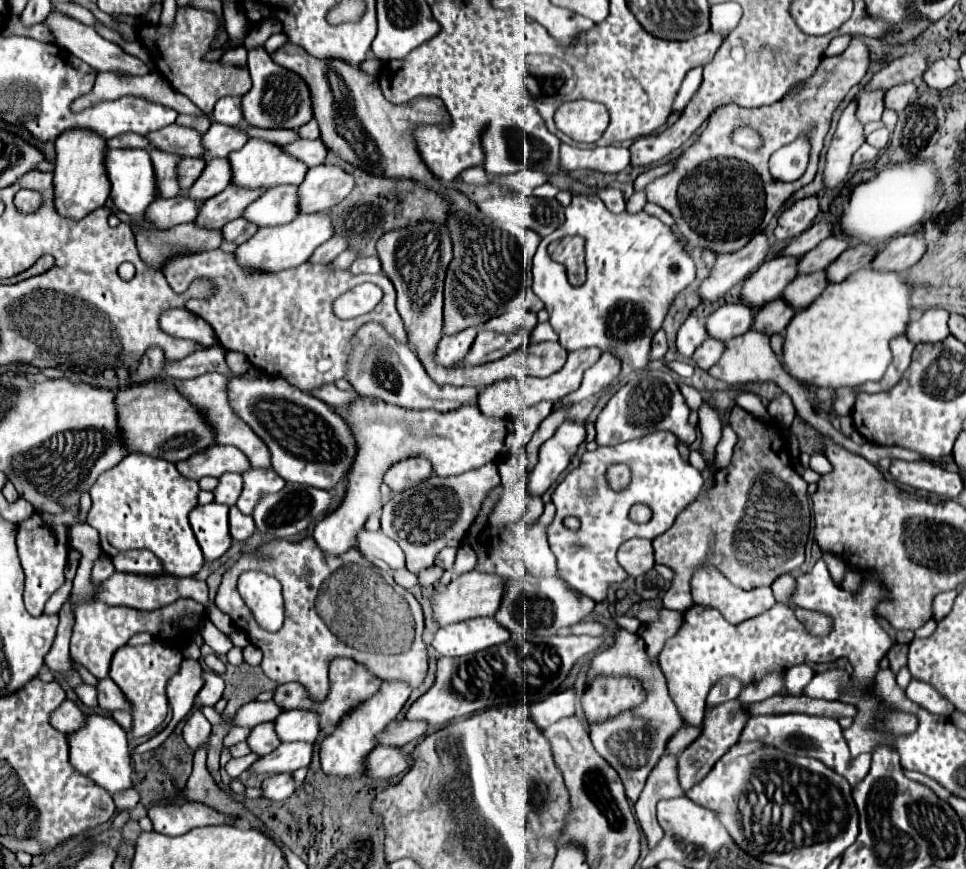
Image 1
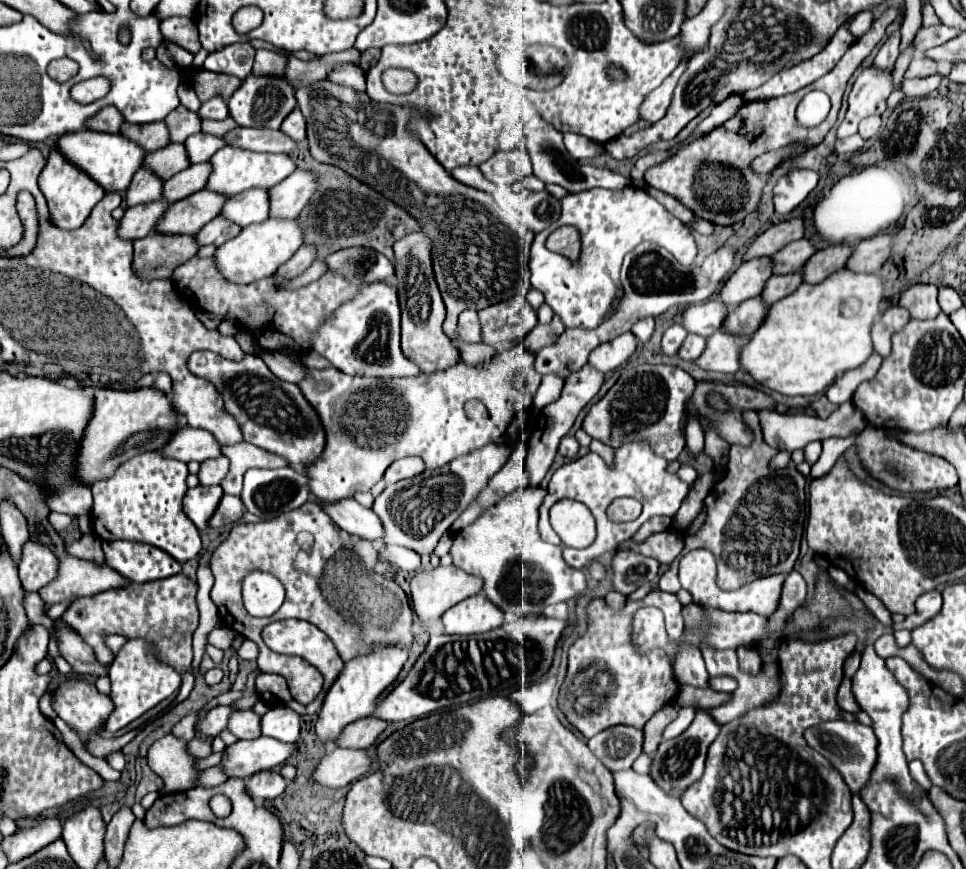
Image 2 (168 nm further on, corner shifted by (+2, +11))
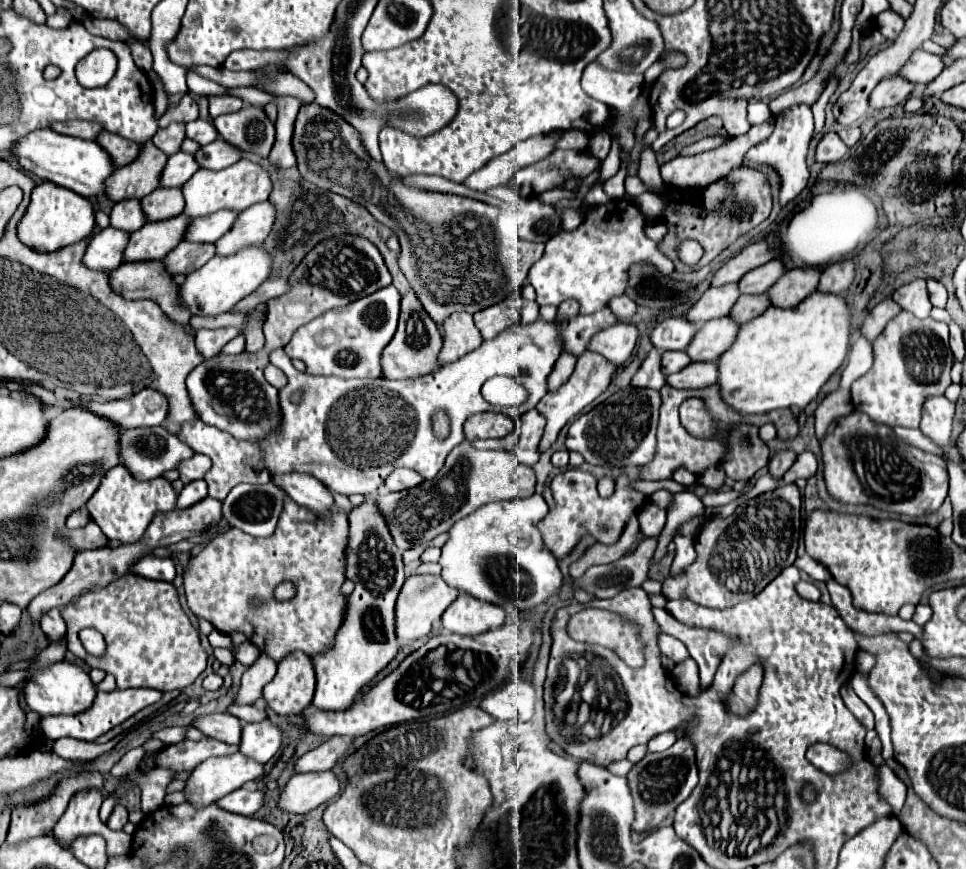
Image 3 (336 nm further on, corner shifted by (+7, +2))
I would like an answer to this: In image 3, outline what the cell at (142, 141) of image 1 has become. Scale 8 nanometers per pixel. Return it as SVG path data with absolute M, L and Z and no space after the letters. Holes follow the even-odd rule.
M92 121L54 123L52 129L60 135L70 135L70 137L80 137L80 139L96 139L104 131L104 127L100 127L100 123L92 123Z

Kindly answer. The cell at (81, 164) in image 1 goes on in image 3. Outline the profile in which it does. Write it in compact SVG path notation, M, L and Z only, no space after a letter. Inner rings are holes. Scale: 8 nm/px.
M44 181L44 183L36 185L32 191L32 203L18 225L18 237L30 249L56 251L60 247L86 239L90 235L92 227L94 227L94 209L88 199L76 195L74 191L70 191L66 187Z

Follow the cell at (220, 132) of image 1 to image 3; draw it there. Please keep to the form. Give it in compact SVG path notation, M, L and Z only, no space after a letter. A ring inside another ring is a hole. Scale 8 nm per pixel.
M178 151L176 155L168 157L168 163L162 171L162 187L180 187L184 185L196 171L200 169L200 165L196 163L196 157L192 153L184 153Z

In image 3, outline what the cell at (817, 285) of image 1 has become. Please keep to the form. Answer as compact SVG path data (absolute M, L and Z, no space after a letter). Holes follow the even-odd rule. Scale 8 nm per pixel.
M764 293L764 295L742 295L736 301L736 305L732 307L730 317L738 323L746 323L746 321L754 319L756 315L762 315L768 309L768 305L772 305L768 293Z

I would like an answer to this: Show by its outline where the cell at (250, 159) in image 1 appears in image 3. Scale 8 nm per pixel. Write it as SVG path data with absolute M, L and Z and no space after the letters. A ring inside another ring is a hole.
M242 159L242 161L234 163L232 167L226 167L220 171L208 171L208 169L196 171L196 175L192 175L192 179L188 183L184 183L182 191L184 191L184 199L186 199L184 213L190 217L202 217L202 215L216 213L220 209L244 211L246 207L250 207L254 203L266 201L268 195L272 193L272 179L270 179L268 171L264 167L260 167L258 163Z

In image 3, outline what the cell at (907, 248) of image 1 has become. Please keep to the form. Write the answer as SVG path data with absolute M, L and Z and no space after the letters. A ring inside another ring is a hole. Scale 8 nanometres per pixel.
M852 259L828 265L822 271L818 291L824 291L824 293L844 293L852 285L854 275L856 275L856 269L854 269L854 261Z

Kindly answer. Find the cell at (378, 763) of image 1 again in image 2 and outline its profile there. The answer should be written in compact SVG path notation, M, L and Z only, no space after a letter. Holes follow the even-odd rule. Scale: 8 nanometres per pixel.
M335 748L333 752L327 752L315 766L313 780L323 788L343 788L359 780L369 770L369 764L371 760L365 750Z

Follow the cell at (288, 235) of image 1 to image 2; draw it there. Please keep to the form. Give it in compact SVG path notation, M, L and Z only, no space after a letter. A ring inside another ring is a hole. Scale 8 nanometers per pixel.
M267 218L261 224L253 224L253 226L245 226L239 236L235 236L233 240L221 244L215 254L215 266L219 270L219 274L227 280L227 282L235 282L235 284L251 284L257 282L261 278L271 276L283 262L287 262L303 244L301 238L301 226L297 226L297 220L275 220L275 218Z

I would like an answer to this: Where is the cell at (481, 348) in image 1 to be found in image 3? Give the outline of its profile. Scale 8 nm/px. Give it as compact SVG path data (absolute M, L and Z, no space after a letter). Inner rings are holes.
M520 291L512 293L508 299L474 313L474 323L482 333L482 339L494 339L500 331L512 325L528 325L538 319L538 303L526 301Z

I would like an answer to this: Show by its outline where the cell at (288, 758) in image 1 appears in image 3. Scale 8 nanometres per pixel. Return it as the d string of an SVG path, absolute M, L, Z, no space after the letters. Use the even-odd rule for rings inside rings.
M238 751L238 753L232 753L232 755L224 755L224 757L212 757L212 759L206 759L204 763L200 763L192 771L192 775L188 777L184 791L186 791L186 797L192 805L204 807L204 805L214 803L220 797L240 789L244 783L262 779L262 777L264 777L264 765L256 763L256 759L248 759L246 755L240 755L240 751Z

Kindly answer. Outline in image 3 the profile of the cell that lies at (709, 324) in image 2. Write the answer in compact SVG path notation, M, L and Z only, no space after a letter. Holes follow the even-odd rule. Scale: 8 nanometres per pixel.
M668 317L656 325L656 329L650 333L650 339L660 351L686 351L696 331L698 327L688 323L684 317Z

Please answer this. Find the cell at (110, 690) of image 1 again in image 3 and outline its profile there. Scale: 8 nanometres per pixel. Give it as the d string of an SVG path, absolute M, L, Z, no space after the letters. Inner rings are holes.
M52 609L42 617L40 629L44 631L48 641L52 641L52 643L58 643L58 641L62 641L66 637L66 623L64 623L58 609Z

